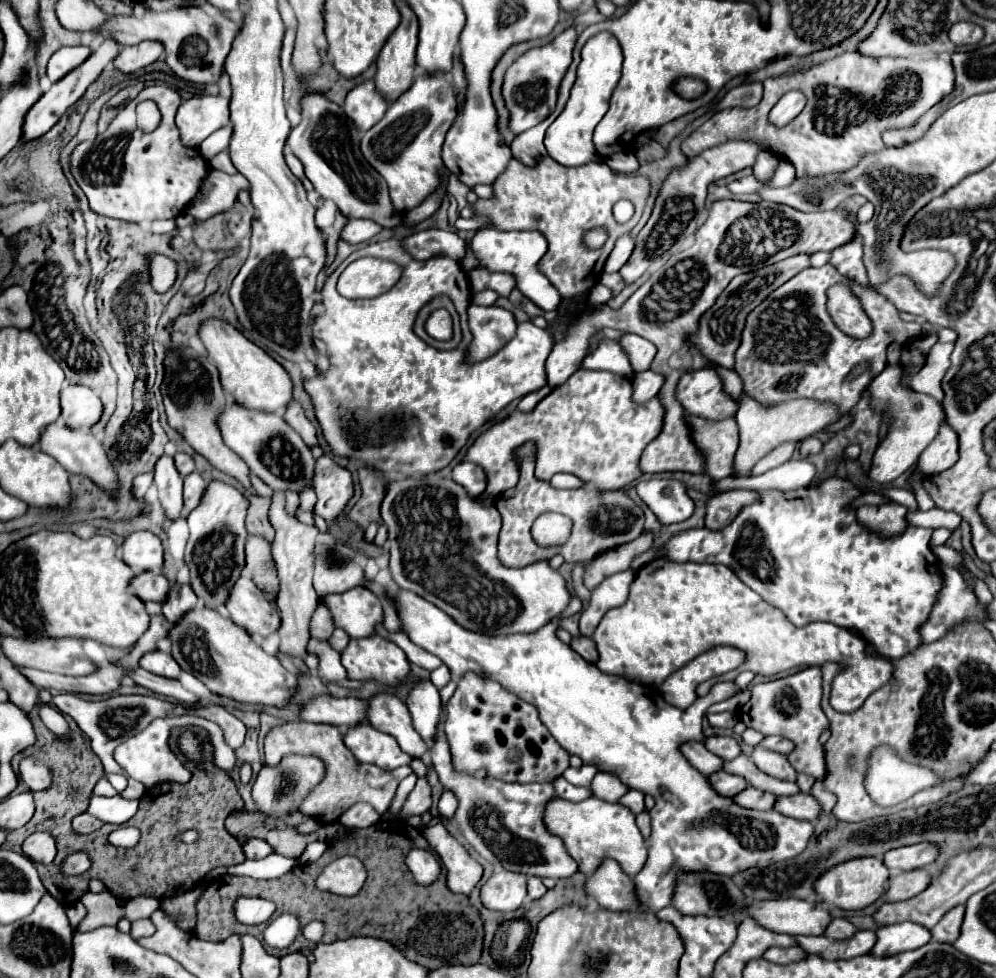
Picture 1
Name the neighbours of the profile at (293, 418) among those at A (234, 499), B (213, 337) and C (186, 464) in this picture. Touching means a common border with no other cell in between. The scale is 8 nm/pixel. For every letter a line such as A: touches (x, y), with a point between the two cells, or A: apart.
A: apart
B: touches (287, 405)
C: apart

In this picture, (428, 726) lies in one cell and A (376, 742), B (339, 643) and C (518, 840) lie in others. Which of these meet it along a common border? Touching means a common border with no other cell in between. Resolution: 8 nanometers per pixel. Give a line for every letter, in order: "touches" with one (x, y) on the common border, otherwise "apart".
A: apart
B: apart
C: touches (435, 737)

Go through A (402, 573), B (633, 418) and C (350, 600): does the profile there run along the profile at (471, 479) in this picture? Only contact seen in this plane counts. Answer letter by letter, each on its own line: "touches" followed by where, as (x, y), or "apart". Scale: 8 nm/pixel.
A: touches (464, 489)
B: touches (482, 469)
C: apart

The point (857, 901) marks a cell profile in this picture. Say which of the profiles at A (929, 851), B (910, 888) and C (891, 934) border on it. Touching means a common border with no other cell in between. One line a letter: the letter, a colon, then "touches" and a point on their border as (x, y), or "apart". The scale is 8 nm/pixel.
A: touches (885, 865)
B: touches (885, 883)
C: apart

